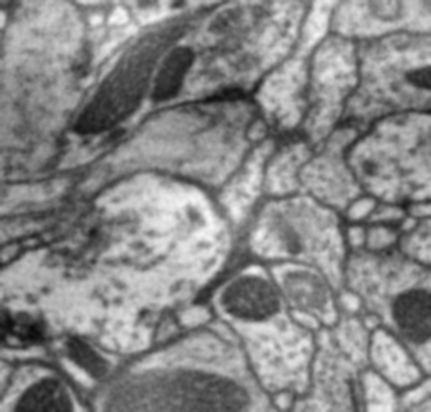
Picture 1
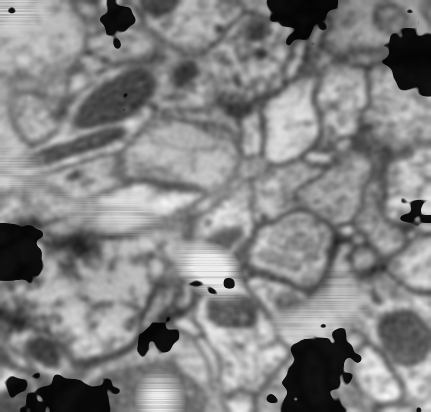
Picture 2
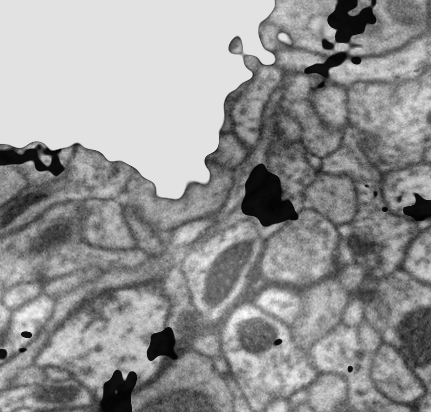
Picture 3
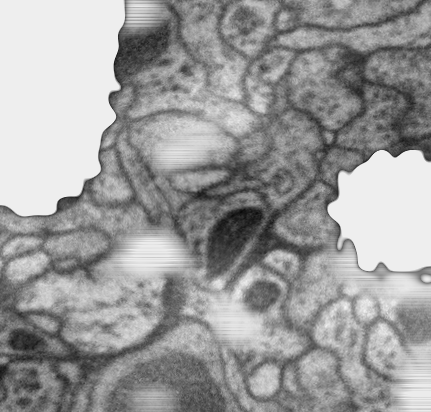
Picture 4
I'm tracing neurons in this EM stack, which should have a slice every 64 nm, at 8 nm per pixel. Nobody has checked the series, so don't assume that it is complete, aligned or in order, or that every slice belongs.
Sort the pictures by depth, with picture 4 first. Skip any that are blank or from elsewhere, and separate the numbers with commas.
4, 3, 2, 1

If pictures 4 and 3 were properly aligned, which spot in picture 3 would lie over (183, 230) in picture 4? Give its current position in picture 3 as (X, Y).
(183, 271)

